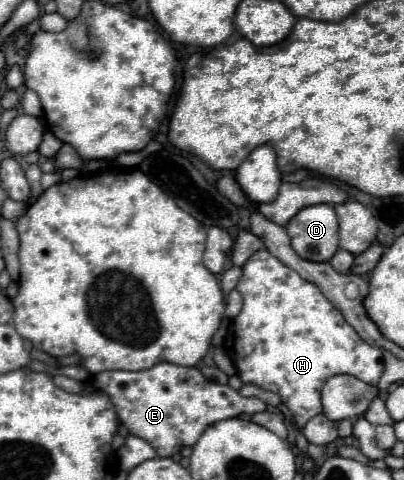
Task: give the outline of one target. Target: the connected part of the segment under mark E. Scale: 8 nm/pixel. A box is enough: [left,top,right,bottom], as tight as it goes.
[90,363,266,457]

